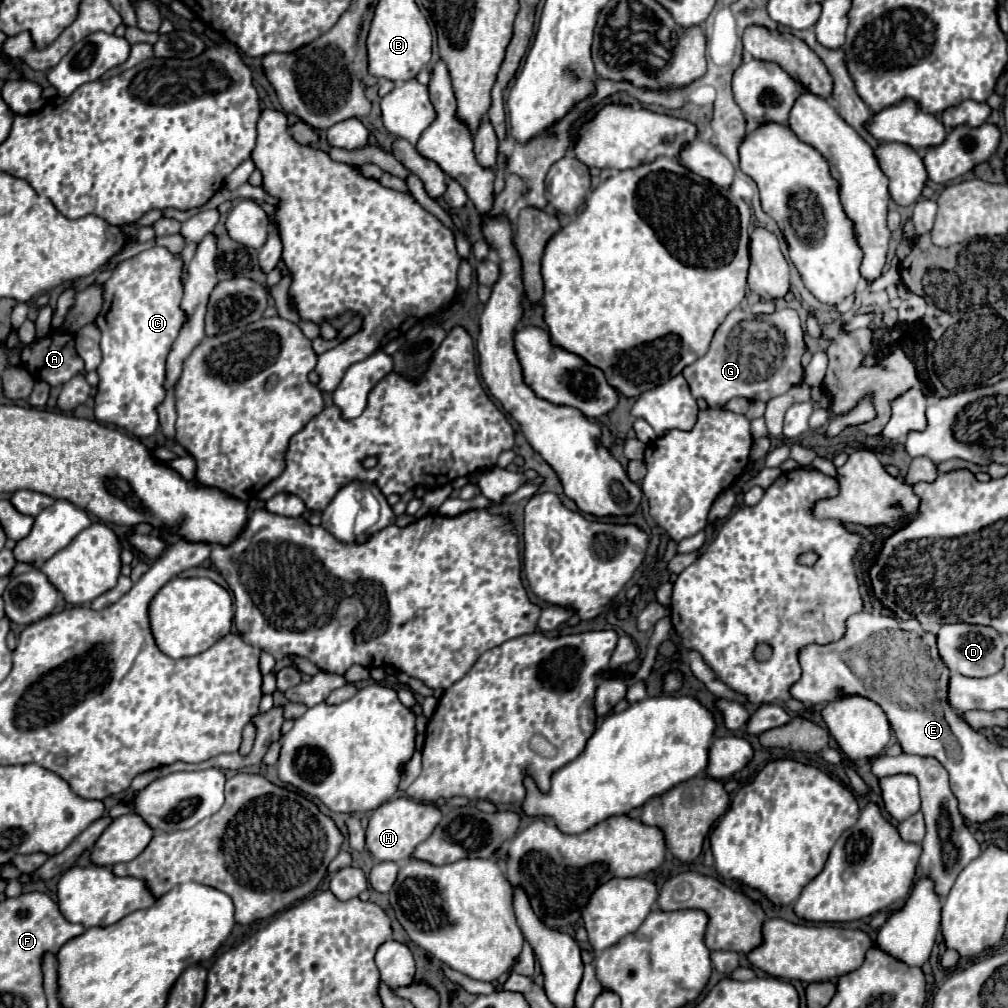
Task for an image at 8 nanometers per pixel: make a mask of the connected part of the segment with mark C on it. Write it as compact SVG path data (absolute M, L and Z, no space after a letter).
M153 246L129 260L123 260L111 274L111 278L101 286L103 288L103 308L95 318L95 324L101 332L101 350L103 362L97 368L101 378L95 396L95 418L103 424L113 424L123 428L135 438L147 438L159 428L157 406L165 400L165 378L167 378L167 356L173 342L179 336L181 326L187 320L187 314L181 310L183 296L183 260L181 254L171 254L163 246Z

